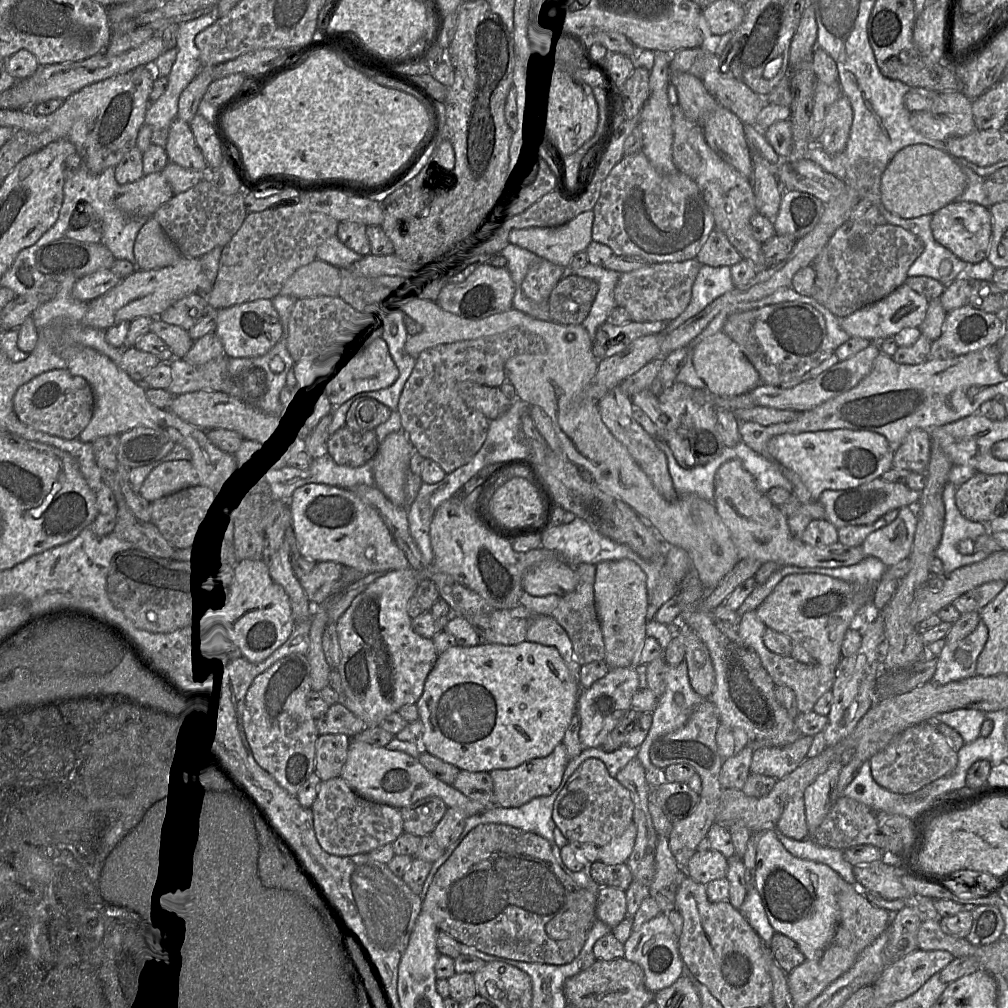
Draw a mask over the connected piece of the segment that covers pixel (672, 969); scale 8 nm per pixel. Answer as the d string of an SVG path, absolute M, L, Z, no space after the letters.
M661 912L639 928L632 927L632 932L624 943L624 958L641 967L645 986L653 994L671 986L682 975L683 961L677 949L677 936L667 913Z

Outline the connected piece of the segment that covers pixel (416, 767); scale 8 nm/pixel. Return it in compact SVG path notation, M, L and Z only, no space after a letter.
M351 740L341 777L359 796L398 809L410 806L428 796L440 797L448 807L458 808L468 817L481 814L491 807L469 799L453 785L442 783L417 758L365 742Z

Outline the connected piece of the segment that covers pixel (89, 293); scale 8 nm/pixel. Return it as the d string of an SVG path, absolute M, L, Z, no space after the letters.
M101 269L78 278L74 283L72 295L77 300L90 302L111 290L122 280L110 269Z

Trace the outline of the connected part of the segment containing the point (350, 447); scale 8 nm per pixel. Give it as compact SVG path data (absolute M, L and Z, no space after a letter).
M343 427L328 439L327 453L338 465L359 467L375 457L379 446L375 431L355 434Z

